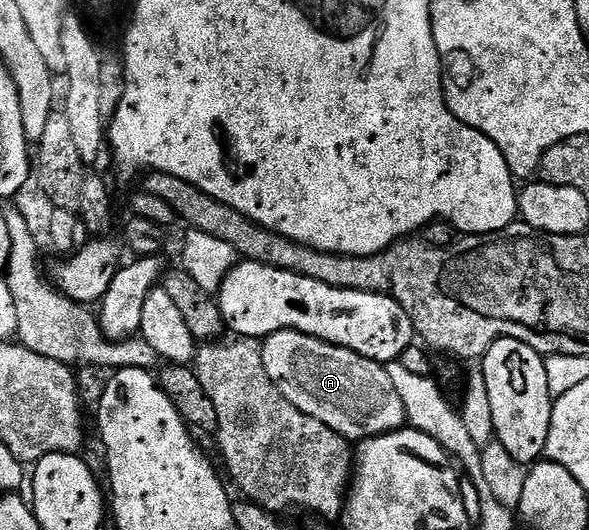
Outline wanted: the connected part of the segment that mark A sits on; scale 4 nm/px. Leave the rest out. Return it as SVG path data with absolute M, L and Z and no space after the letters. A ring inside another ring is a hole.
M281 330L262 341L265 370L275 385L305 414L325 422L352 442L386 432L397 432L407 424L407 411L389 378L386 367L366 360L348 348L333 346L321 338L297 330Z

